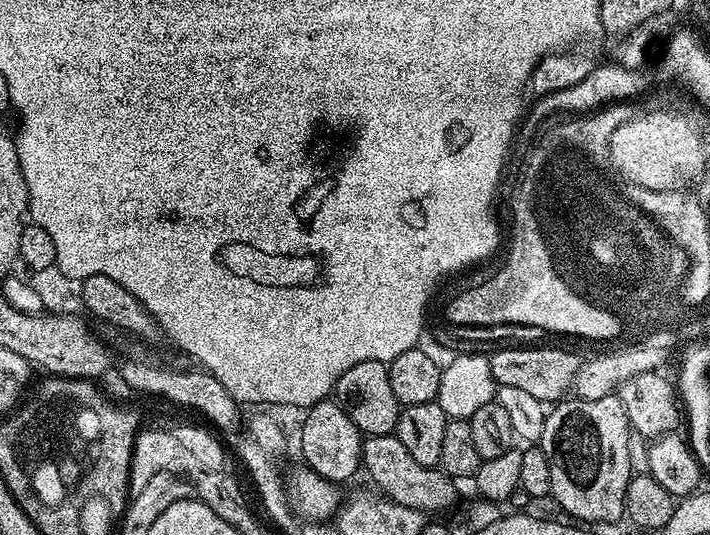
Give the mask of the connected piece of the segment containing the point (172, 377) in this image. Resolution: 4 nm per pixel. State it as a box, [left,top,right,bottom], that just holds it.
[120,360,237,428]

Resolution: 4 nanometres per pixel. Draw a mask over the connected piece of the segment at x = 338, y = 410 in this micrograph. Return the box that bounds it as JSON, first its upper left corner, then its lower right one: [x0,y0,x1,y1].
[300,399,364,486]

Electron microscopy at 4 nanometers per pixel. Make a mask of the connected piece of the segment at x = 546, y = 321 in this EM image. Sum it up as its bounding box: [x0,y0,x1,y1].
[447,224,596,338]

